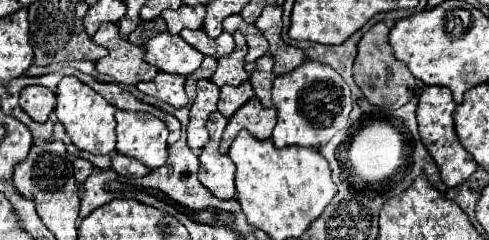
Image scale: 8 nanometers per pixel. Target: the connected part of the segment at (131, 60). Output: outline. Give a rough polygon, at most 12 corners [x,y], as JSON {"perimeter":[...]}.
{"perimeter":[[102,24],[92,40],[108,50],[96,62],[118,84],[153,80],[158,69],[144,48]]}

